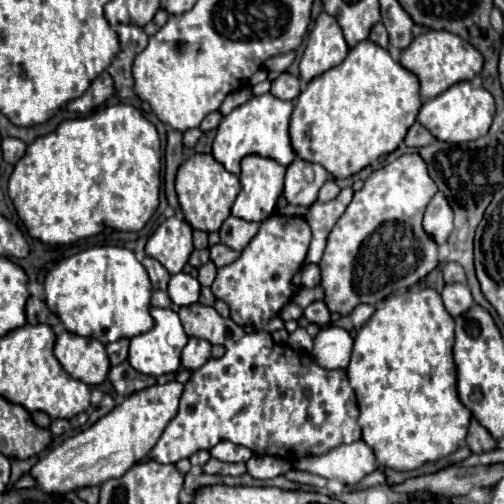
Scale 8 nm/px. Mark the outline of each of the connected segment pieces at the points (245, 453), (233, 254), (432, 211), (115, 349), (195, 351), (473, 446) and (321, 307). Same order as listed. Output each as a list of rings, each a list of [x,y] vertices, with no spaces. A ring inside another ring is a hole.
[[[218,442],[210,450],[210,454],[212,454],[212,458],[222,460],[222,462],[246,462],[252,456],[252,452],[246,446],[238,446],[232,442]]]
[[[216,244],[216,246],[210,248],[210,260],[212,260],[218,268],[232,264],[234,260],[238,260],[238,256],[240,256],[240,252],[236,252],[236,250],[232,250],[232,248],[224,246],[224,244]]]
[[[436,192],[436,196],[430,200],[424,212],[422,228],[436,244],[444,244],[448,240],[454,226],[452,226],[450,206],[446,204],[446,198],[442,196],[442,192]]]
[[[120,338],[120,340],[112,342],[112,344],[108,344],[106,352],[108,352],[108,358],[110,358],[112,366],[122,364],[128,358],[128,338]]]
[[[190,338],[182,350],[182,368],[198,370],[200,366],[204,366],[206,360],[210,358],[210,348],[212,348],[212,344],[208,340]]]
[[[478,420],[470,422],[466,444],[474,454],[482,454],[482,452],[490,452],[498,448],[498,440],[494,440],[492,434],[482,424],[478,424]]]
[[[312,302],[306,310],[304,310],[304,316],[308,318],[310,324],[316,324],[320,328],[330,328],[330,310],[324,302]]]

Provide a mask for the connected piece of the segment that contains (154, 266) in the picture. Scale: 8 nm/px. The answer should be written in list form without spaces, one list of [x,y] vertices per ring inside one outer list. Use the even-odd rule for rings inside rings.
[[[144,256],[142,266],[146,268],[146,272],[148,272],[150,280],[152,280],[154,290],[166,290],[168,280],[170,280],[170,274],[166,272],[166,268],[164,268],[158,260],[154,260],[154,258],[150,258],[150,256]]]

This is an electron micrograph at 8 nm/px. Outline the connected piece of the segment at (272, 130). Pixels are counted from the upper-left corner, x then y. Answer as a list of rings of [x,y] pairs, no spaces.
[[[272,94],[250,98],[246,104],[234,108],[228,116],[222,118],[214,144],[212,144],[212,156],[232,174],[238,174],[240,160],[248,154],[266,156],[288,166],[296,158],[290,146],[290,136],[288,136],[288,122],[290,122],[292,108],[294,108],[292,102],[280,100]]]

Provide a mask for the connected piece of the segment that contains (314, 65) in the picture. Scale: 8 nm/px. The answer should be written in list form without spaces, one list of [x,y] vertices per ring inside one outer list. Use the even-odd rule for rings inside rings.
[[[322,12],[316,18],[316,26],[308,36],[308,46],[300,60],[300,80],[310,82],[326,70],[342,64],[346,54],[348,46],[338,22]]]

